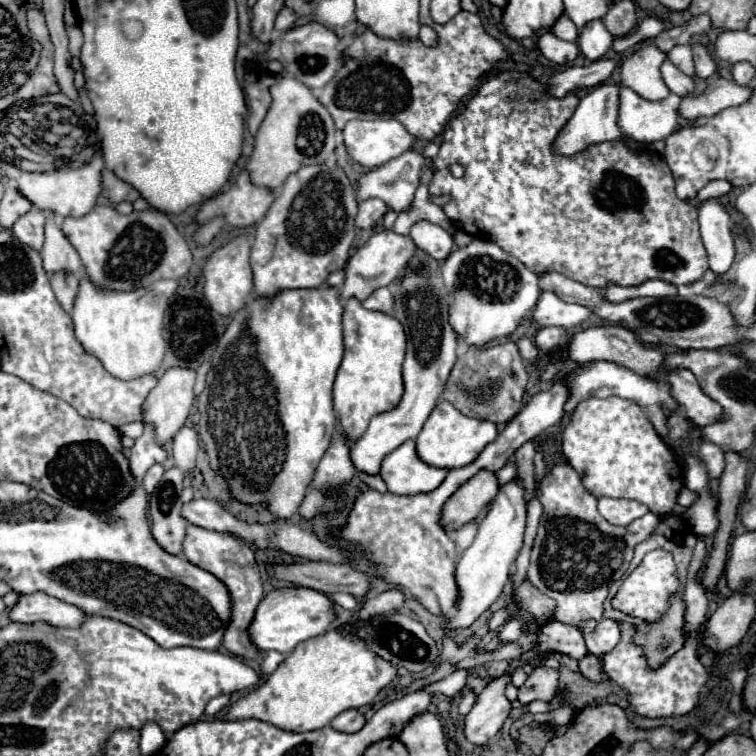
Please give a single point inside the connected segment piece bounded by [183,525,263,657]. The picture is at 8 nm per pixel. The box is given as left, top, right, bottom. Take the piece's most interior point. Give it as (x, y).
(232, 560)

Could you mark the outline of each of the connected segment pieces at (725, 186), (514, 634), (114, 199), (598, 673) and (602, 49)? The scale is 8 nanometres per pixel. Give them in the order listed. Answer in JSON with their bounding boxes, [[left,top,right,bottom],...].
[[697,179,733,201],[499,611,529,643],[103,169,139,205],[579,653,603,683],[577,19,613,61]]

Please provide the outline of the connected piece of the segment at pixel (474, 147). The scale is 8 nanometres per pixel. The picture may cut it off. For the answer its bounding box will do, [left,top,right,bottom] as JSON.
[429,71,707,287]

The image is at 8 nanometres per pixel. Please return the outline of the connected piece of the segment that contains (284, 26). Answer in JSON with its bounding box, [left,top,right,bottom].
[275,7,297,31]

